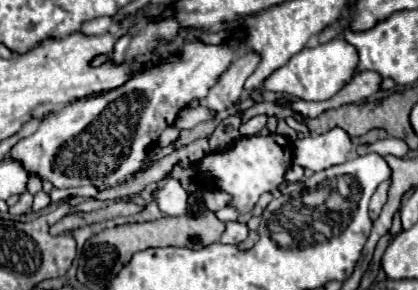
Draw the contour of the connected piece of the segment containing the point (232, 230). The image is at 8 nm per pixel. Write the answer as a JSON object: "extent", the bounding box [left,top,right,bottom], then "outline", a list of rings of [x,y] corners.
{"extent":[222,221,248,245],"outline":[[[228,221],[226,223],[226,231],[222,235],[222,243],[230,243],[230,245],[238,245],[240,241],[244,241],[248,237],[248,225],[238,223],[238,221]]]}

